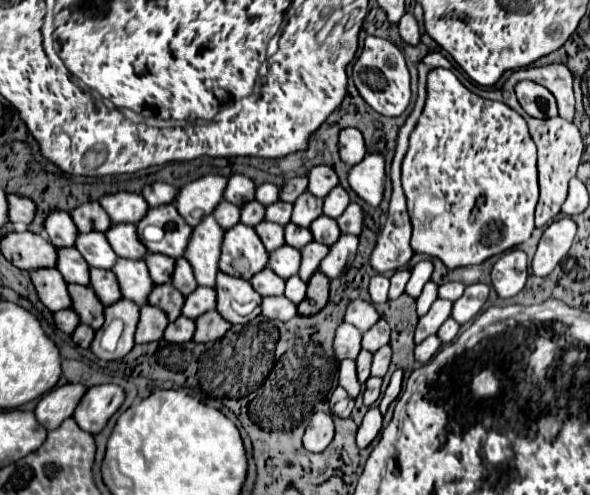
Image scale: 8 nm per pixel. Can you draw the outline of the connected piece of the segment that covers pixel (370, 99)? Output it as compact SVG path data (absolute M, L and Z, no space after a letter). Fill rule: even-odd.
M368 34L358 60L352 64L352 80L364 102L382 116L400 116L410 102L410 74L402 50L386 38Z

